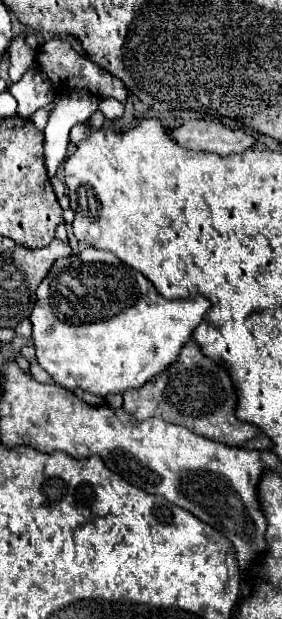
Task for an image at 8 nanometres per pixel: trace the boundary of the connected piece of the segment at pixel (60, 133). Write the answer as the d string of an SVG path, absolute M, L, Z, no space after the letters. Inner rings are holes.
M88 90L64 92L52 100L52 110L48 112L48 124L44 130L44 162L50 178L56 176L66 158L70 128L88 122L88 118L96 112L96 106L98 98Z

